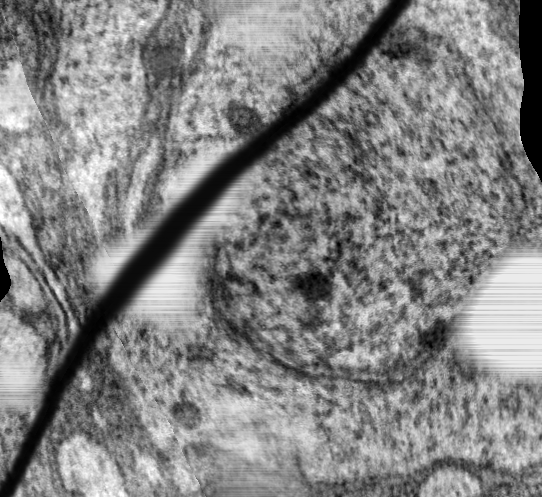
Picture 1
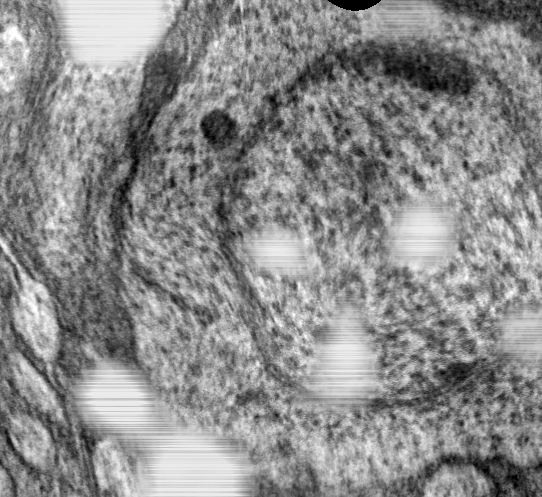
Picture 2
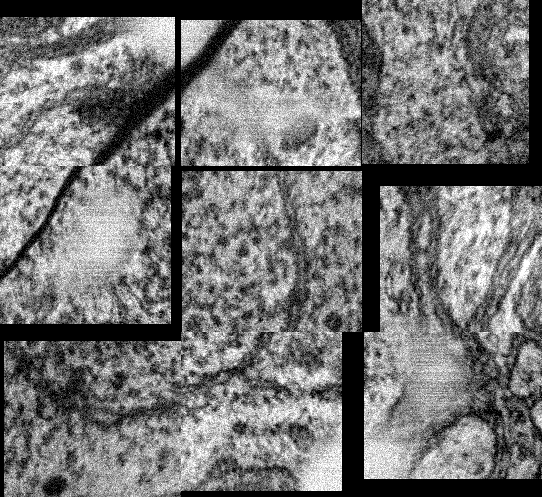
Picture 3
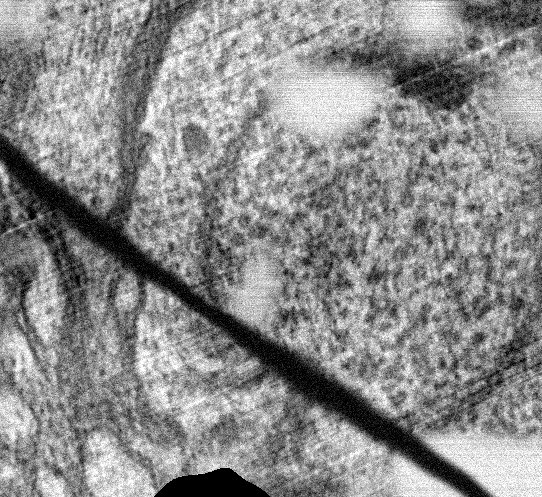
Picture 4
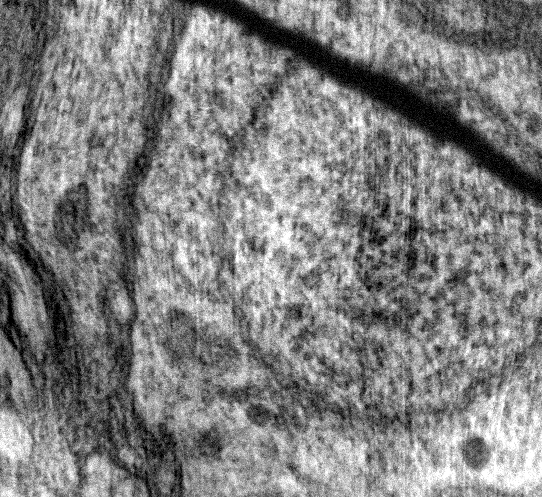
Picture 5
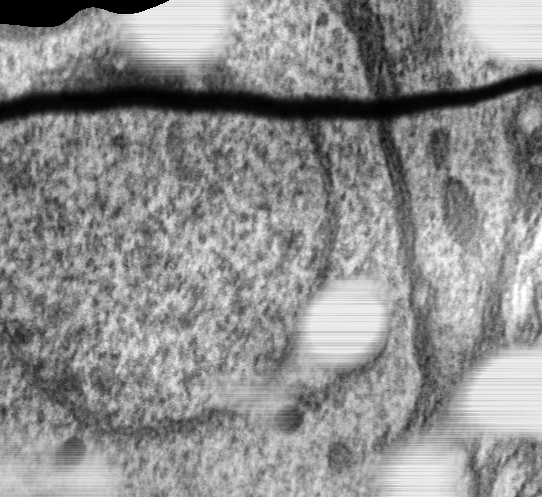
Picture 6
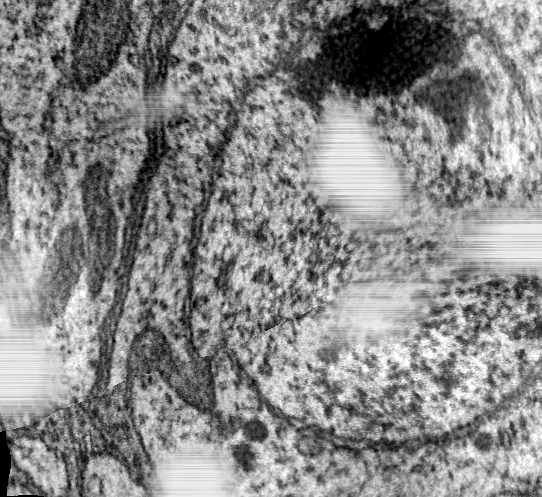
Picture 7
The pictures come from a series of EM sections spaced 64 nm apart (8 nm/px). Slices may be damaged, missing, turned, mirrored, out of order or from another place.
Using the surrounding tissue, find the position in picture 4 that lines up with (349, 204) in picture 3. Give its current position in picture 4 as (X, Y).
(155, 233)

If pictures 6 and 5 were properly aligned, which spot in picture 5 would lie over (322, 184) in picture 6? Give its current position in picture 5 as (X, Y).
(224, 185)

